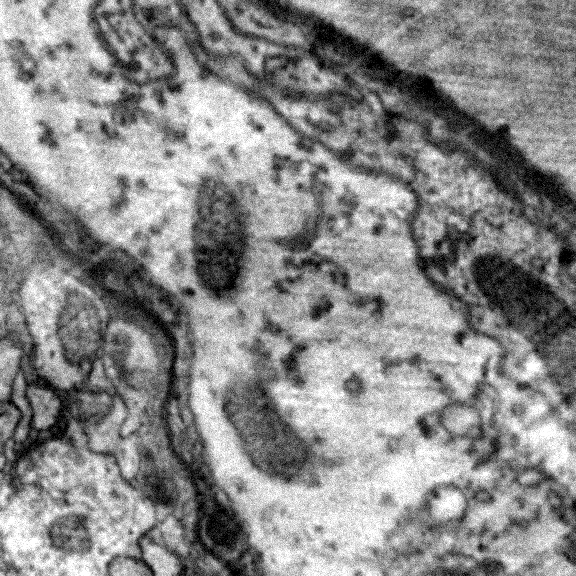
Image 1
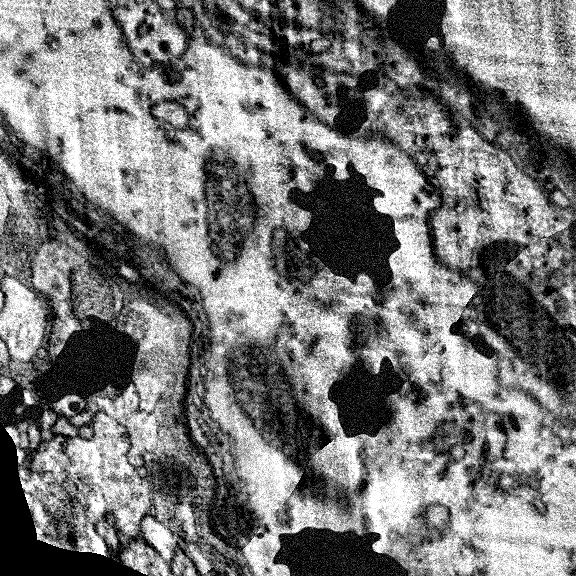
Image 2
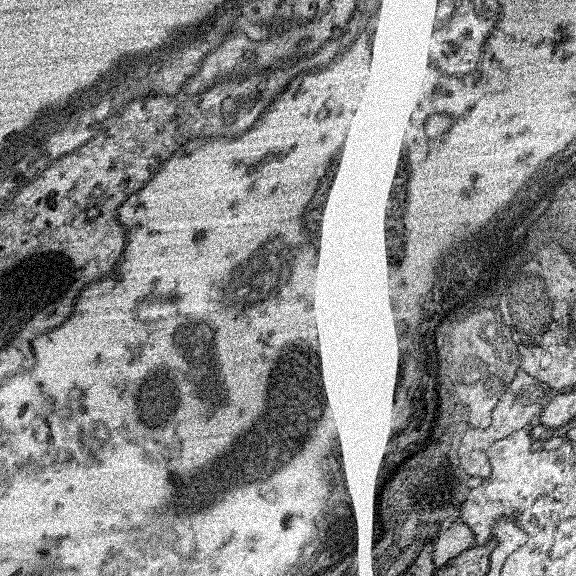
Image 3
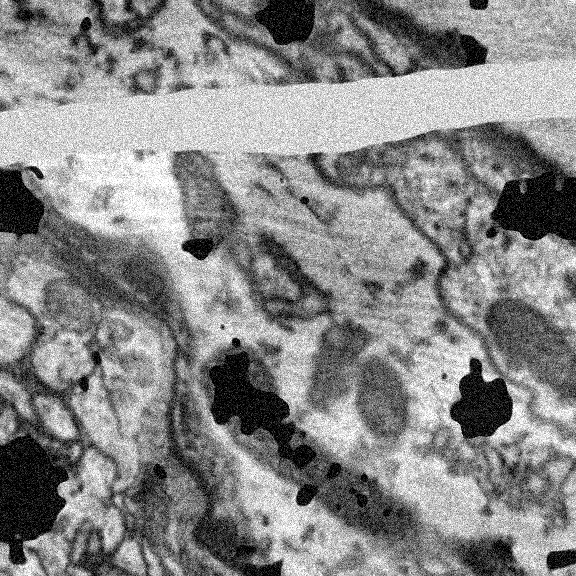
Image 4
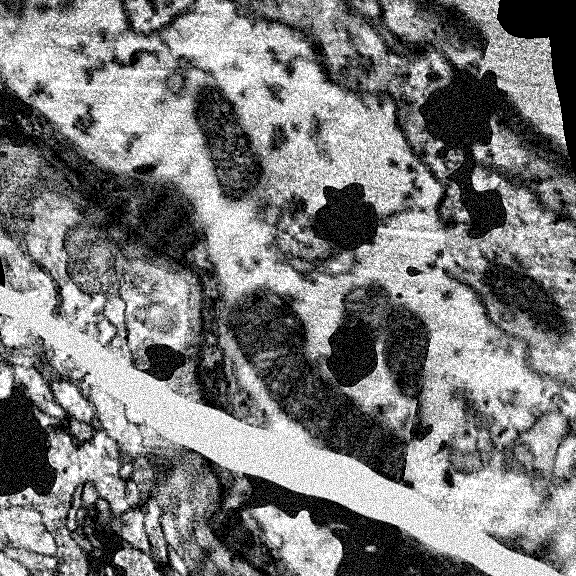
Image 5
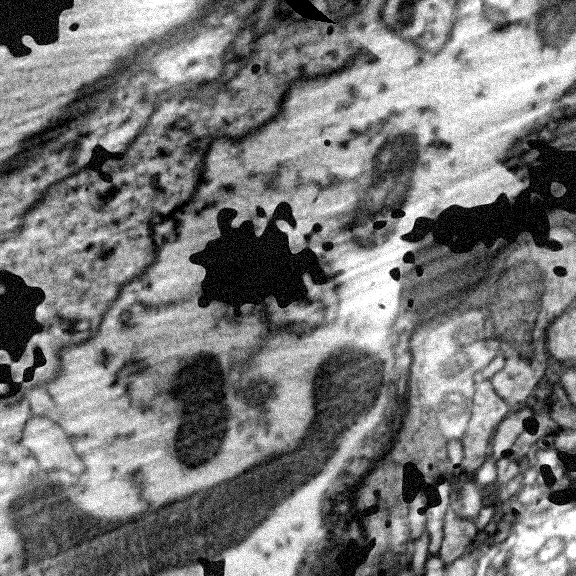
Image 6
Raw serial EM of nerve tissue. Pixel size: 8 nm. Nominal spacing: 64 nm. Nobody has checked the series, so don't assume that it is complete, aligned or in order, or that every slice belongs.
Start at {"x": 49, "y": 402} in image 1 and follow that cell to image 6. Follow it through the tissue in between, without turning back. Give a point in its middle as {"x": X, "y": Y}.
{"x": 512, "y": 427}

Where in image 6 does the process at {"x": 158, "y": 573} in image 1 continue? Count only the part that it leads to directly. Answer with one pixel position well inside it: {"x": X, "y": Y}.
{"x": 459, "y": 533}

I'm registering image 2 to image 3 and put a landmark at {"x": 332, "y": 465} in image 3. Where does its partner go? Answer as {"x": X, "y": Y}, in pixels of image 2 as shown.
{"x": 240, "y": 454}

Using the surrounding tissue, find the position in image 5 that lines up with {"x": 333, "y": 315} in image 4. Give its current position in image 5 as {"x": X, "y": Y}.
{"x": 356, "y": 272}

